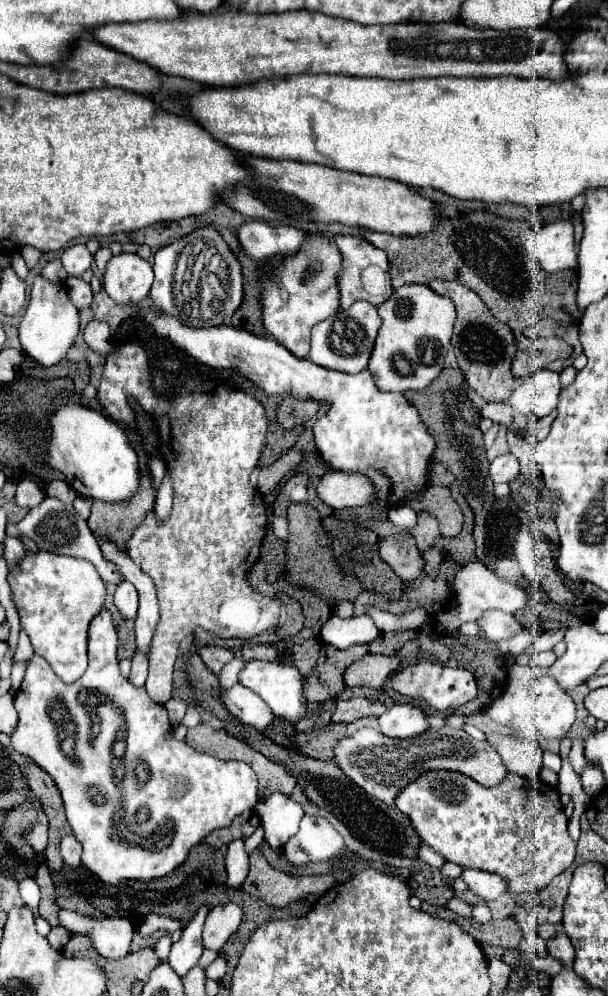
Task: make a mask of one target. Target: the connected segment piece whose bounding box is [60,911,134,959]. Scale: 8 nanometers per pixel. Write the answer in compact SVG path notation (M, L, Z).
M60 911L60 925L88 937L94 949L108 959L126 957L134 935L132 923L124 923L124 919L92 919L76 911Z

